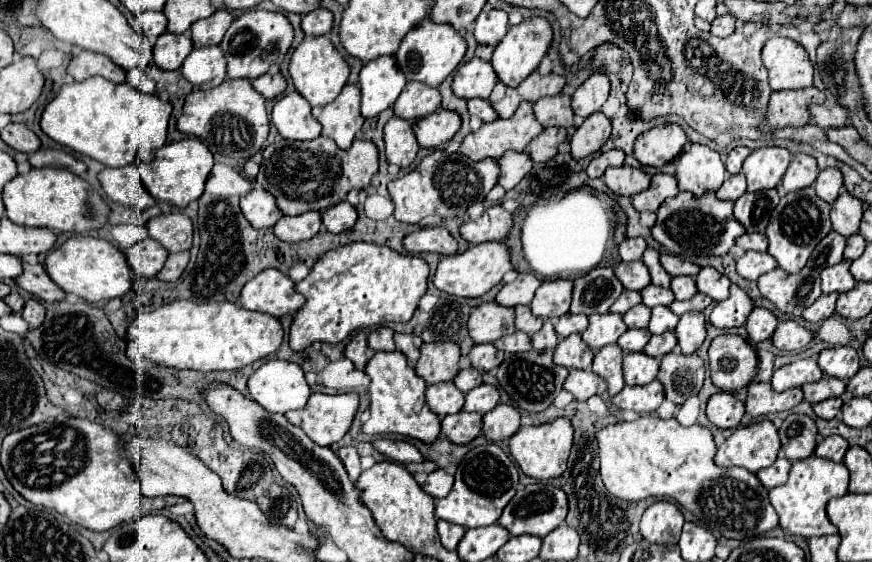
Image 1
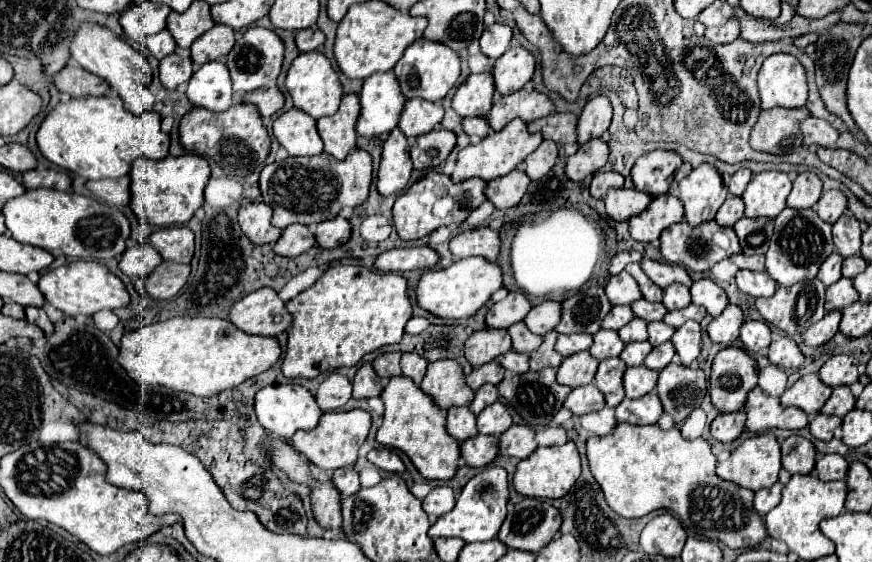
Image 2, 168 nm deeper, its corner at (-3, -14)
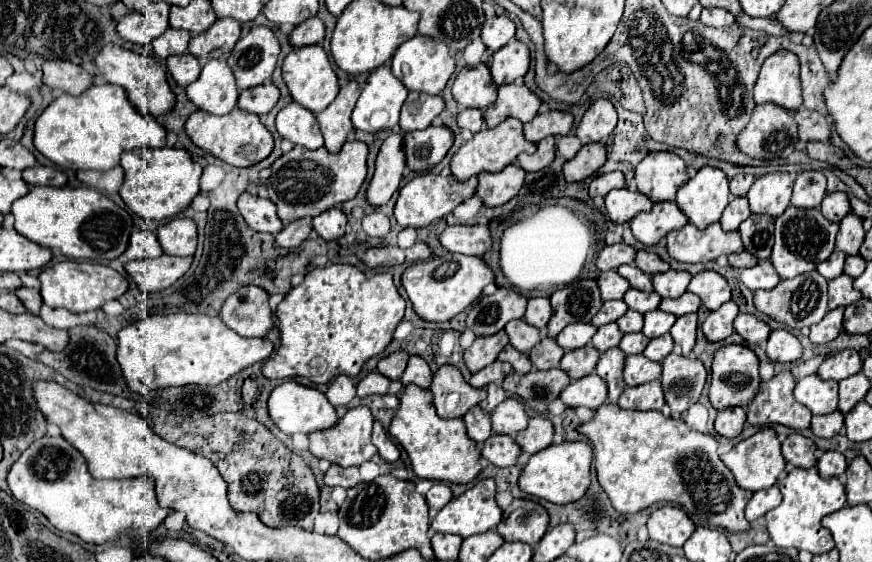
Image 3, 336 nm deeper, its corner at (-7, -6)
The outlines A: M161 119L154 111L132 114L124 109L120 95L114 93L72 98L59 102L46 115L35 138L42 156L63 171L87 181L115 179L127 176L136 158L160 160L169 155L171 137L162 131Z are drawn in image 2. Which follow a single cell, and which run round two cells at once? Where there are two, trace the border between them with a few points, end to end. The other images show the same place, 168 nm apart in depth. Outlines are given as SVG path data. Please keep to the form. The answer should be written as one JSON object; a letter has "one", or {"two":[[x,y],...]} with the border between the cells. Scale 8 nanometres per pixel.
{"A":"one"}

